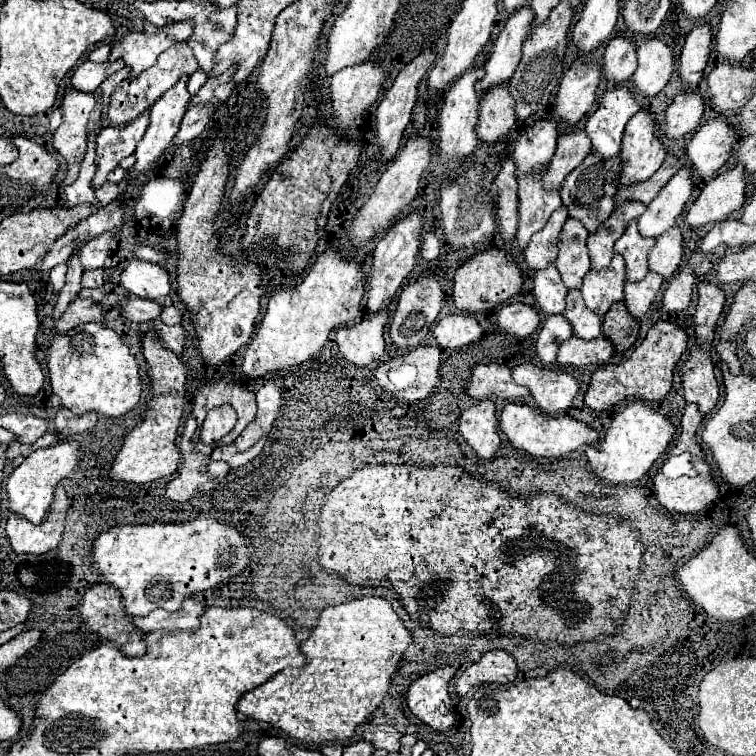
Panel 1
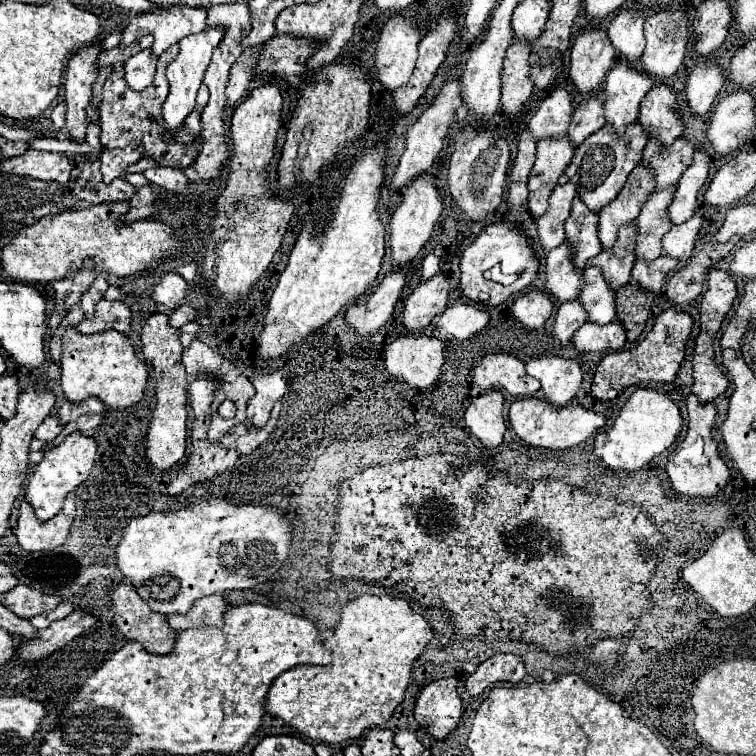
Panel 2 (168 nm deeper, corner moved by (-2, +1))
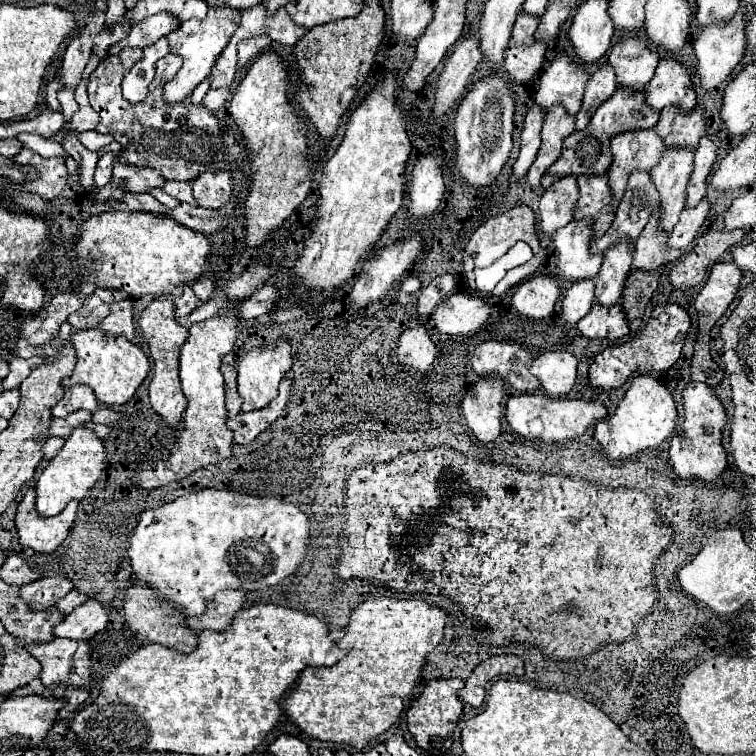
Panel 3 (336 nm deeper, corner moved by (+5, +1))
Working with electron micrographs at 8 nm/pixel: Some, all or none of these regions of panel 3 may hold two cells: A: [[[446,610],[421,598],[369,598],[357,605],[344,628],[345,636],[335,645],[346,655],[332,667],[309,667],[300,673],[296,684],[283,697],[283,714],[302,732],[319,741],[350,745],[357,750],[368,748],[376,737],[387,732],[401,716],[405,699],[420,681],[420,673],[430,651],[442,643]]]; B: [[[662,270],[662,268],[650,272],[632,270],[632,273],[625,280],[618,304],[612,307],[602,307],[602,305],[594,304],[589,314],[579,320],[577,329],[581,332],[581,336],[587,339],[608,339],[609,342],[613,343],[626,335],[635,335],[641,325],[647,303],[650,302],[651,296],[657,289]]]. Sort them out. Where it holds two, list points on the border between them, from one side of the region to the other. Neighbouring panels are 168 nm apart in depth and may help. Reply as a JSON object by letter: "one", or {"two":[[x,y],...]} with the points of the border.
{"A":"one","B":{"two":[[618,304],[624,313],[631,334]]}}

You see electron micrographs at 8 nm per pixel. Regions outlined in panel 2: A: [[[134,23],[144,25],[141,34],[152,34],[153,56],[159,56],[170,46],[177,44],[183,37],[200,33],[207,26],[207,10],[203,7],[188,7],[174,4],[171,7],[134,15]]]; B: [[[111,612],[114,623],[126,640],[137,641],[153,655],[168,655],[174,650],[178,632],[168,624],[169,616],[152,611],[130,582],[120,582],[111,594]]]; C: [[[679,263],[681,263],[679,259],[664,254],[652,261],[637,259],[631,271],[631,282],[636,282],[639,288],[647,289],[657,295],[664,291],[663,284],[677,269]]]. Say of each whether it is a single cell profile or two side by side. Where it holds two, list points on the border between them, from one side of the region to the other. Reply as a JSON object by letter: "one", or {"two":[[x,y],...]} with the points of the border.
{"A":"one","B":"one","C":"one"}

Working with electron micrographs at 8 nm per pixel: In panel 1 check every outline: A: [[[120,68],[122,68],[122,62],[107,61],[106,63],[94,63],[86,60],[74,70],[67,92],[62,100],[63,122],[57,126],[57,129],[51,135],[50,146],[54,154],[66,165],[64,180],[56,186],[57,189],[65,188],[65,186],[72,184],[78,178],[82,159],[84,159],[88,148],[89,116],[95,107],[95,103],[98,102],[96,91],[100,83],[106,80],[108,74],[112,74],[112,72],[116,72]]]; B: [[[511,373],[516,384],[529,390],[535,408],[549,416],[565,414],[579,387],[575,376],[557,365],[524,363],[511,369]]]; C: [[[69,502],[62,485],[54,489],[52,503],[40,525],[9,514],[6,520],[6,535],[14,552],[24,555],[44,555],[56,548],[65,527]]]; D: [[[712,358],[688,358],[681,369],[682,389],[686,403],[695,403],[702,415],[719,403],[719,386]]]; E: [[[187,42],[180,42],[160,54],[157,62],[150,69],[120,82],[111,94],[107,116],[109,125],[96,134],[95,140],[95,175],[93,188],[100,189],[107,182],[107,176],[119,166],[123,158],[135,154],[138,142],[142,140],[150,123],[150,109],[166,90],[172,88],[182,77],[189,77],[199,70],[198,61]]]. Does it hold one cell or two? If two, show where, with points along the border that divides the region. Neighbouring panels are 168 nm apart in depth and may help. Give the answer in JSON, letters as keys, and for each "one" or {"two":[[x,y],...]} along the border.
{"A":{"two":[[68,89],[82,92],[95,93]]},"B":"one","C":"one","D":"one","E":{"two":[[150,107],[146,107],[123,124],[109,123]]}}

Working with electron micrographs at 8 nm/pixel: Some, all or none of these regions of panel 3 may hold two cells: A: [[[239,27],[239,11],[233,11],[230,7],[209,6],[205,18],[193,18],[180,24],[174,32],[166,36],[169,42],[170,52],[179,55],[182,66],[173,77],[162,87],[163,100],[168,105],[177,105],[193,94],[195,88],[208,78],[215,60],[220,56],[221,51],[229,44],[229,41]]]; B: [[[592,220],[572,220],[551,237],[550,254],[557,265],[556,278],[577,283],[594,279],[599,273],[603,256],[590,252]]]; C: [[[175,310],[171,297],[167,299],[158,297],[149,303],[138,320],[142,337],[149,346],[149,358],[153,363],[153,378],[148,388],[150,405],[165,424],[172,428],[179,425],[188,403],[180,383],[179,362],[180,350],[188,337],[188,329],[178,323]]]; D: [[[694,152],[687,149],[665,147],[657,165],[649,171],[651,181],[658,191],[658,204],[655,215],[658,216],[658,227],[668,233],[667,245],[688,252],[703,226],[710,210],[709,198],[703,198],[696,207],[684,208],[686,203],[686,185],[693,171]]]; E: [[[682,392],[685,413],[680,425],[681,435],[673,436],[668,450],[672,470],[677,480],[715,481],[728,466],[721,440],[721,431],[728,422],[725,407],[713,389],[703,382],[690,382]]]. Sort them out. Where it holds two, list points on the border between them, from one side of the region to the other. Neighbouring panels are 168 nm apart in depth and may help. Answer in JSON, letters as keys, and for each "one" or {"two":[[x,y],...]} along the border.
{"A":"one","B":"one","C":"one","D":{"two":[[683,207],[676,221],[669,234]]},"E":"one"}

